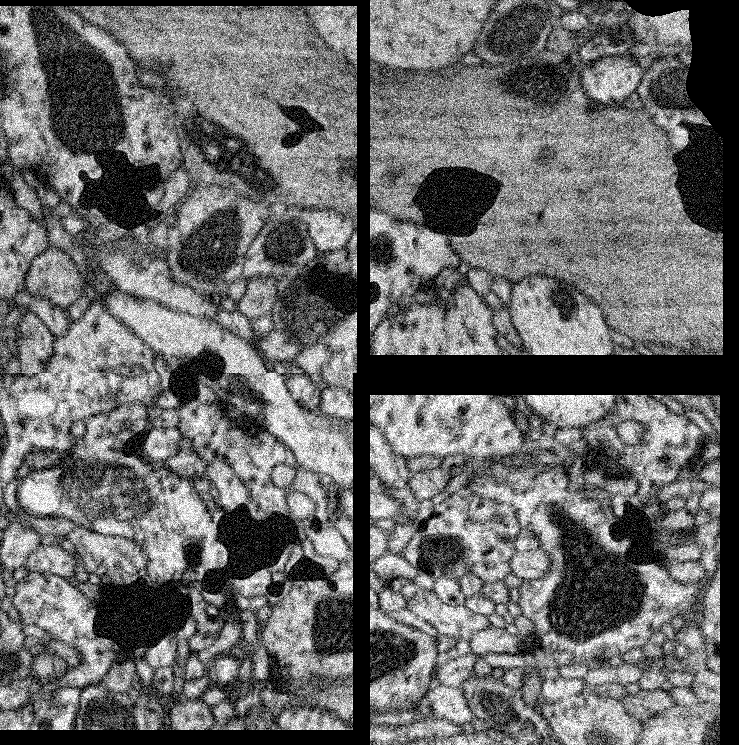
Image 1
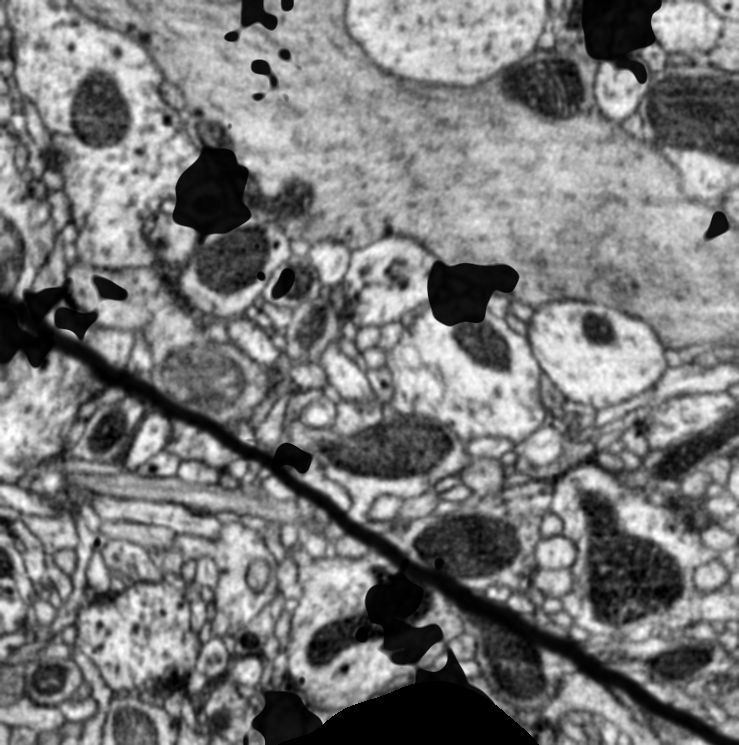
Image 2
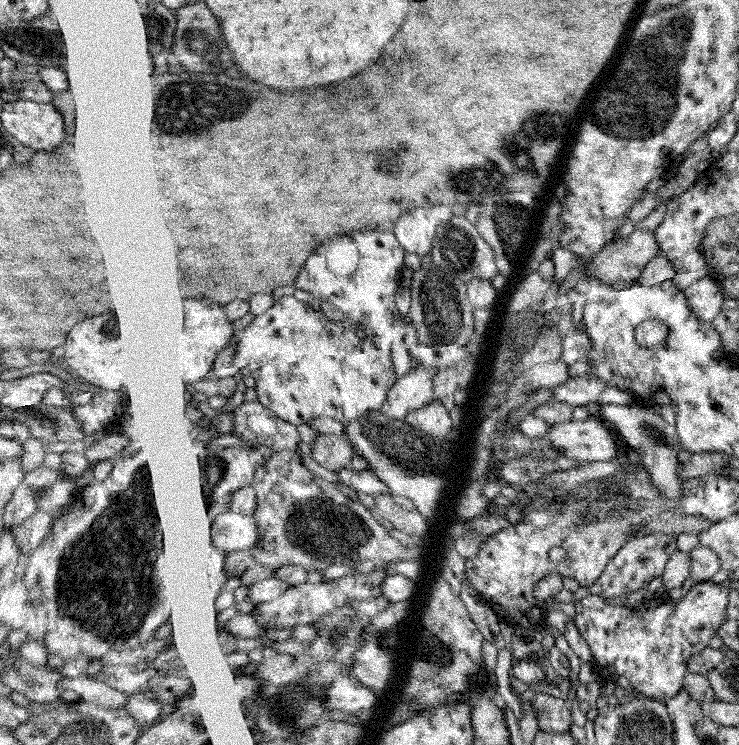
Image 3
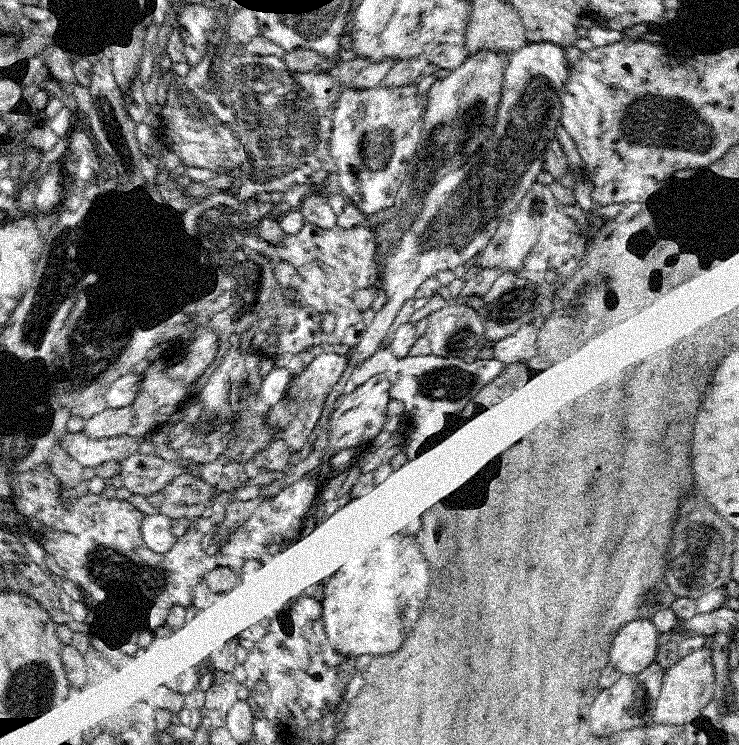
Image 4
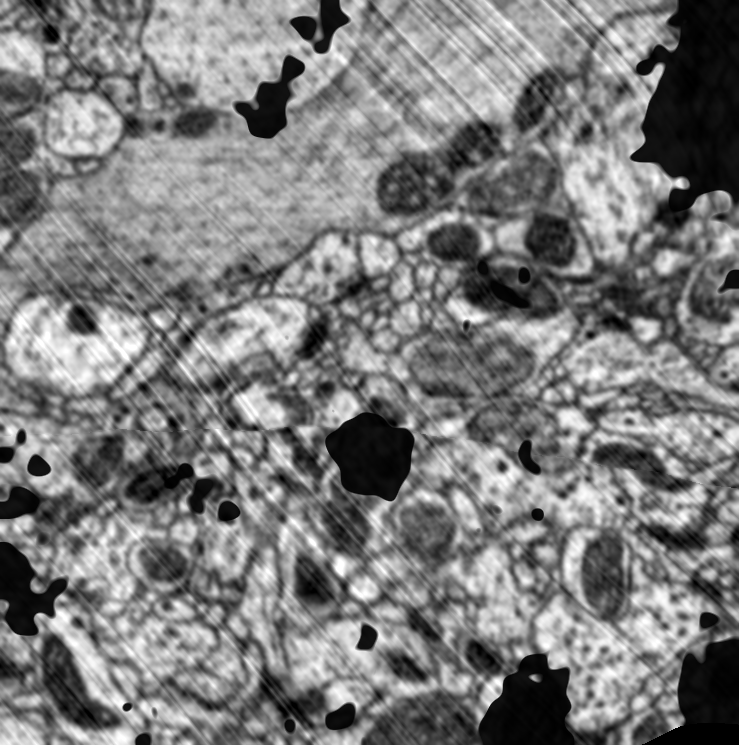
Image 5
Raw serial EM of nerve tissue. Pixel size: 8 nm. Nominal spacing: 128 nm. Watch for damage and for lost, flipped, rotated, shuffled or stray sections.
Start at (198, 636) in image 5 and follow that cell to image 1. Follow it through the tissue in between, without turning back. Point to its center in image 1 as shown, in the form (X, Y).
(453, 622)

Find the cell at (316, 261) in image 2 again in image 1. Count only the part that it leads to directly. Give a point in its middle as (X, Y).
(327, 231)

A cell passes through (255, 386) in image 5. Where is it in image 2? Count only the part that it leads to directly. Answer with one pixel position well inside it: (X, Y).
(401, 458)

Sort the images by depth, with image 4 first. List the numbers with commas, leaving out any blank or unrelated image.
4, 1, 3, 2, 5

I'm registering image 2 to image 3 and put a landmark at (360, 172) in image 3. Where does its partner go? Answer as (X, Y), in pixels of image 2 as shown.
(391, 179)

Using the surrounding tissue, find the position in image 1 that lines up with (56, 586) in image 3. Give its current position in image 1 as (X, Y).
(645, 601)

